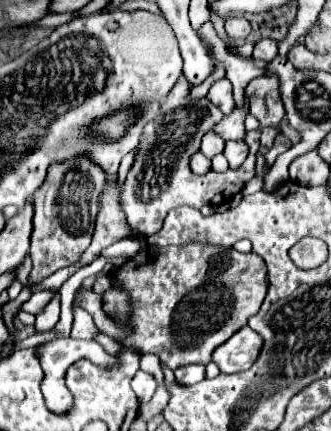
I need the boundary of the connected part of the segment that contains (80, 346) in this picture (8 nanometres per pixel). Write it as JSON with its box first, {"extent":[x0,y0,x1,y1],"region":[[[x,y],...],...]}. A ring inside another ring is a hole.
{"extent":[37,338,117,414],"region":[[[55,338],[51,342],[45,342],[43,346],[37,348],[39,352],[39,360],[41,360],[41,366],[43,366],[43,372],[45,372],[45,378],[41,382],[41,392],[43,398],[45,398],[45,404],[51,412],[55,414],[67,414],[71,412],[71,404],[73,404],[73,396],[69,394],[67,386],[65,386],[65,372],[67,368],[81,360],[81,358],[87,358],[91,362],[95,362],[95,366],[99,368],[113,368],[117,364],[117,358],[107,354],[101,344],[97,344],[95,340],[73,340],[73,338]]]}

